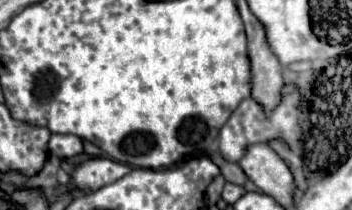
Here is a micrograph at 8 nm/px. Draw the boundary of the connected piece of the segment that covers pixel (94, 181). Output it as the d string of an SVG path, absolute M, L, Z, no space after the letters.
M89 159L75 169L75 173L71 177L71 185L81 187L83 191L91 193L97 187L115 183L117 179L125 177L129 171L131 169L127 165L121 165L121 163L115 163L109 159L99 159L99 161Z

